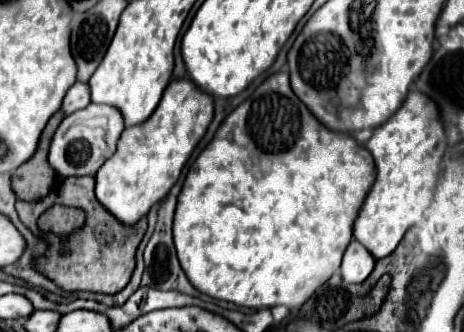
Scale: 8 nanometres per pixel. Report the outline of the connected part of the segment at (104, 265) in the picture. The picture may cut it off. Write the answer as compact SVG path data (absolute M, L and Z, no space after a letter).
M69 177L57 185L57 191L53 189L45 199L37 203L17 201L19 219L29 231L37 235L39 215L49 207L53 207L55 203L61 203L67 207L79 207L85 211L87 219L85 219L85 225L79 229L79 245L57 245L55 251L45 251L43 255L35 257L33 269L45 275L47 279L51 279L63 291L91 291L91 293L105 293L105 295L119 293L129 283L131 273L135 269L135 251L145 235L147 219L143 217L133 227L123 227L95 199L91 177Z

